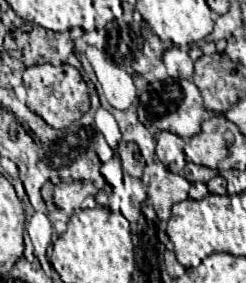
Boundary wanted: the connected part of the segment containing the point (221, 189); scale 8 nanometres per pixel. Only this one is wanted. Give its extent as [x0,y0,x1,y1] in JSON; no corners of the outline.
[207,175,227,195]

